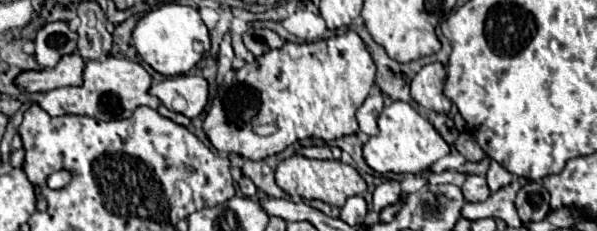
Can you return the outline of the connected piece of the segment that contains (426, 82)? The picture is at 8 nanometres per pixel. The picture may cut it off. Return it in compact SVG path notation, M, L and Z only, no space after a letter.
M433 62L423 66L411 82L411 96L417 104L425 108L433 108L435 112L447 114L451 110L449 98L443 94L445 84L445 68L441 62Z

